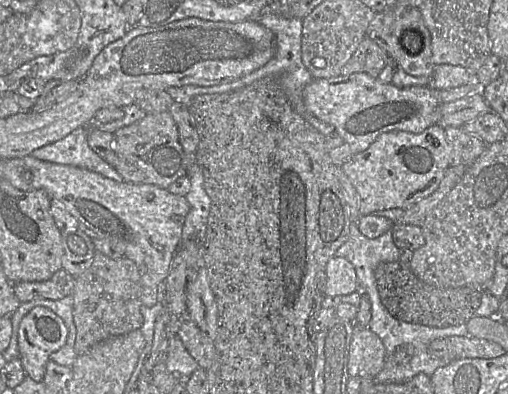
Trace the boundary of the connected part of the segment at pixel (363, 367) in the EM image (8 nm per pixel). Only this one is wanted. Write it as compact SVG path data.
M353 325L349 348L350 377L376 377L384 367L386 349L381 339L368 327Z

